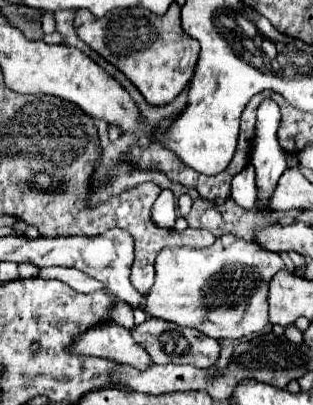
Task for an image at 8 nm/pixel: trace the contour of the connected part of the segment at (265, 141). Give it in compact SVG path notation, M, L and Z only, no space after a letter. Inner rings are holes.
M264 99L256 113L256 135L252 151L252 165L256 169L256 179L260 185L260 193L264 193L264 197L272 193L276 181L286 171L284 151L278 143L278 127L280 107L272 99Z

